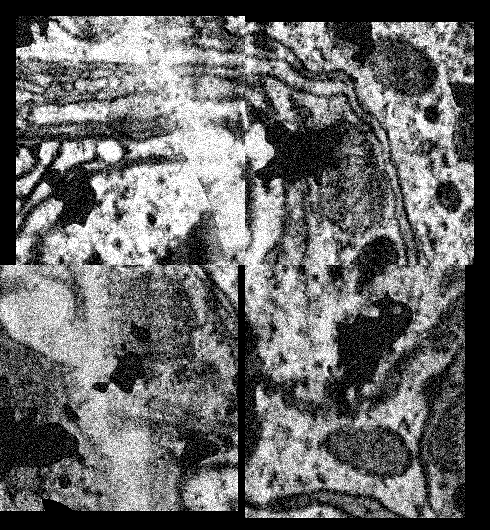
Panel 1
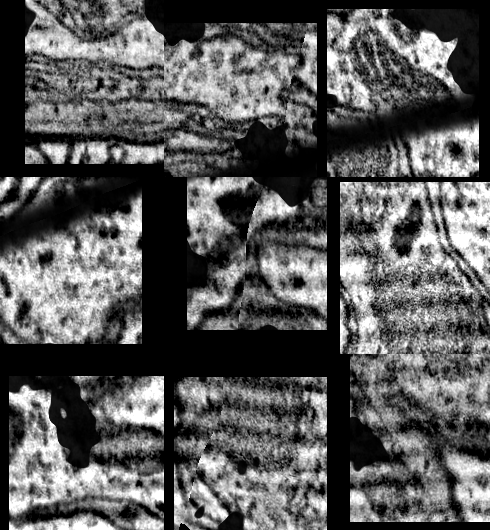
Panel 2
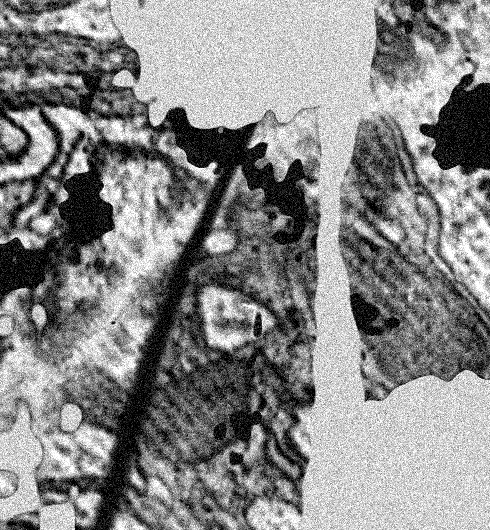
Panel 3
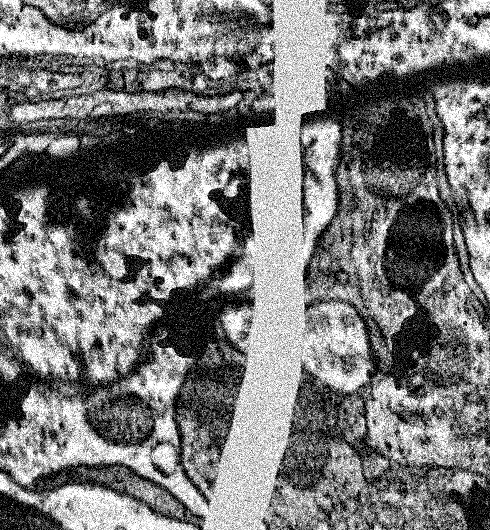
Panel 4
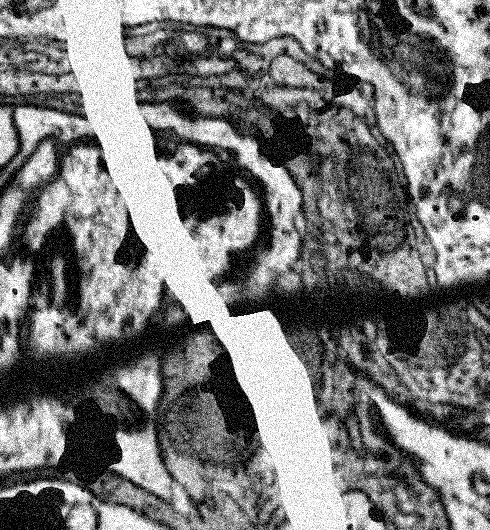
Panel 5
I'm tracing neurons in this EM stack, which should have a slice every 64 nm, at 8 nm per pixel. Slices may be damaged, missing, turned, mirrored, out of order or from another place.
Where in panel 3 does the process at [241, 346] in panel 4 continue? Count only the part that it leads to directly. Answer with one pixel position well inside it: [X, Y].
[231, 319]

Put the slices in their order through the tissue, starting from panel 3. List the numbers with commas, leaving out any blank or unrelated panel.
3, 5, 2, 1, 4

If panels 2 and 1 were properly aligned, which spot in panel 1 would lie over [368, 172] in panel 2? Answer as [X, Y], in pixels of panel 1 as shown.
[360, 214]

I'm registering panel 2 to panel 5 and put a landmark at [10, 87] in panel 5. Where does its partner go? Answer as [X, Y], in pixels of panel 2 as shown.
[74, 116]

